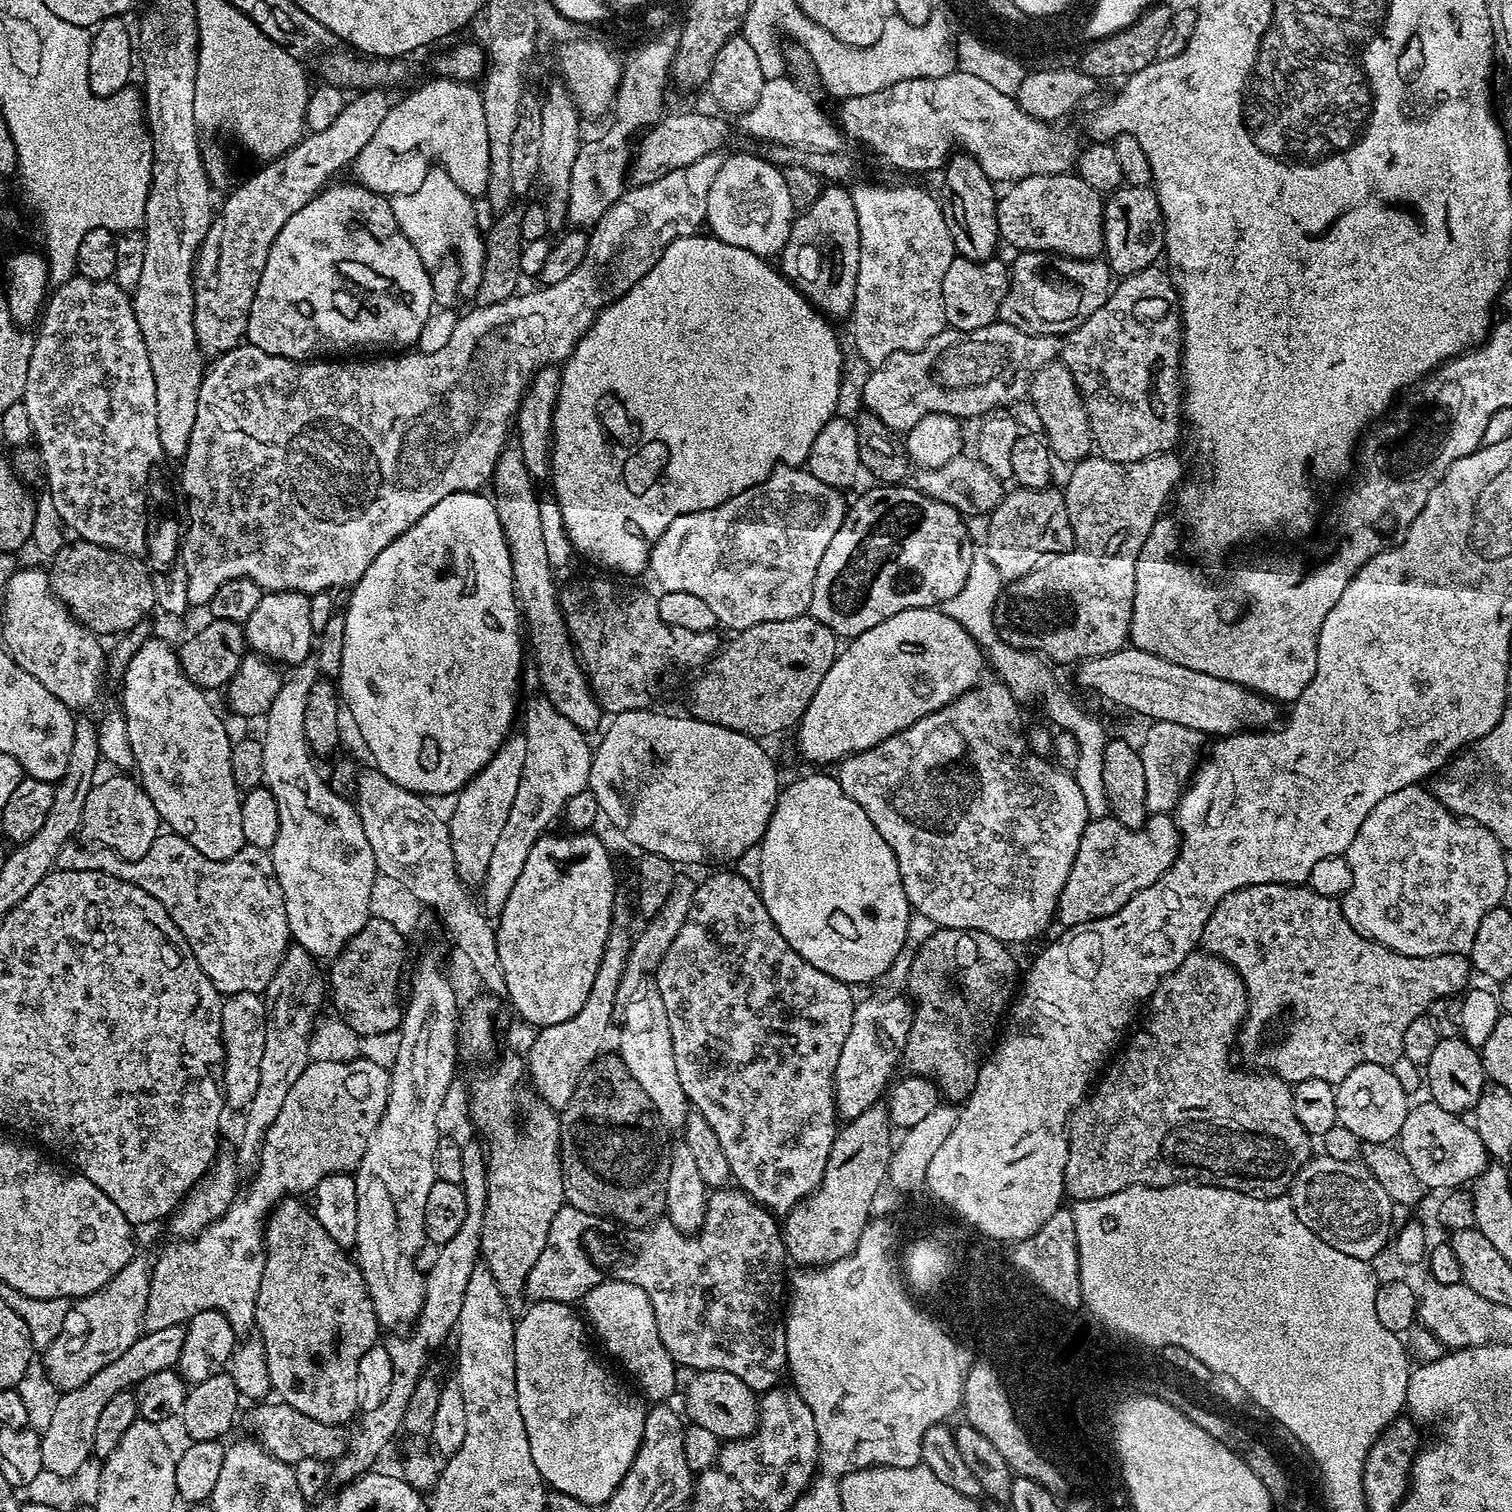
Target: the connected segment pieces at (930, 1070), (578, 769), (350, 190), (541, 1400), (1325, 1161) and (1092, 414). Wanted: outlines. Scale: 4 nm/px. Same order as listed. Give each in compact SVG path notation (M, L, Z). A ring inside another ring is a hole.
M936 928L925 938L924 945L917 950L908 968L907 995L914 1005L914 1015L910 1034L906 1038L902 1064L908 1067L906 1069L911 1075L924 1076L935 1082L949 1101L963 1102L974 1090L982 1057L989 1051L1001 1027L1002 1017L1013 1003L1018 976L1016 980L1016 960L1012 952L1013 949L1004 941L985 932L969 928Z
M525 695L526 706L522 708L522 732L526 738L525 765L519 779L514 803L502 826L493 857L480 886L480 904L484 915L490 920L499 919L510 892L529 857L530 850L545 835L548 826L561 817L564 806L575 794L588 788L590 766L592 765L592 746L580 728L574 726L550 700L538 700L536 696Z
M355 182L336 184L325 187L317 193L312 201L307 202L298 213L294 214L282 230L279 231L274 244L270 248L269 258L266 259L265 269L262 270L261 281L258 282L257 294L254 295L253 305L250 306L247 343L253 344L258 350L266 350L271 356L281 356L287 360L312 362L317 358L344 358L356 354L359 348L392 348L388 350L408 350L417 343L422 326L434 312L432 295L432 272L422 262L418 250L402 234L398 222L394 218L391 199L380 196L369 188L364 188Z
M541 1300L533 1303L515 1321L514 1362L518 1410L522 1410L522 1422L526 1422L526 1438L530 1438L530 1458L534 1458L534 1466L538 1466L538 1474L545 1485L551 1491L570 1494L587 1504L604 1506L622 1482L626 1470L630 1470L634 1454L638 1454L646 1404L635 1391L632 1393L630 1389L623 1388L596 1361L595 1354L588 1349L588 1336L584 1333L585 1321L576 1317L576 1310L570 1304Z
M1323 1154L1313 1155L1298 1170L1286 1199L1291 1202L1294 1214L1298 1214L1322 1242L1334 1246L1334 1250L1342 1250L1342 1254L1350 1254L1350 1258L1372 1262L1384 1247L1389 1247L1394 1232L1394 1205L1378 1178L1370 1174L1363 1162L1335 1161Z
M1160 266L1143 268L1134 274L1123 277L1109 292L1106 302L1082 322L1073 332L1063 337L1060 345L1059 363L1064 364L1070 370L1074 382L1078 386L1080 396L1088 411L1088 421L1094 441L1094 448L1101 456L1105 456L1110 462L1138 462L1147 460L1149 456L1156 456L1160 452L1171 452L1180 440L1180 424L1182 425L1182 386L1176 378L1174 366L1182 366L1182 320L1174 320L1172 324L1158 324L1152 328L1152 338L1146 338L1148 328L1142 328L1142 324L1134 318L1134 304L1146 296L1170 296L1178 294L1171 275L1168 276L1160 269ZM1152 360L1164 362L1164 374L1154 372L1156 368L1146 368Z

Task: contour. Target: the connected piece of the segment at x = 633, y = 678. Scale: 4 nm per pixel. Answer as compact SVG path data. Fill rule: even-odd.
M596 576L593 580L580 580L577 584L570 585L565 592L563 589L559 593L560 608L564 613L569 635L605 713L651 709L652 699L657 695L654 686L662 686L662 677L654 676L658 668L664 666L666 670L668 662L676 662L676 658L682 656L705 656L708 661L711 661L712 657L720 651L722 640L716 637L715 631L695 632L684 630L682 626L667 624L662 618L660 602L655 595L651 596L644 588L635 588L632 585L635 583L621 582L619 579L604 576Z

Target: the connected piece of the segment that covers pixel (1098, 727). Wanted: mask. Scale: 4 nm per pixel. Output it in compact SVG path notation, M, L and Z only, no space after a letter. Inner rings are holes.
M1055 671L1044 676L1044 684L1036 684L1036 688L1048 688L1048 693L1042 701L1044 712L1060 728L1065 728L1076 739L1076 768L1074 775L1078 782L1078 790L1086 798L1088 815L1093 820L1109 815L1106 802L1106 785L1102 782L1102 754L1110 739L1109 733L1104 733L1104 724L1096 716L1091 716L1080 704L1075 704L1066 693L1060 689L1058 676Z

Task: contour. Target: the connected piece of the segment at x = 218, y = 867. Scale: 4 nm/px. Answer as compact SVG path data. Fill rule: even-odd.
M175 834L157 836L150 850L146 850L146 854L137 860L123 860L109 848L88 847L92 848L79 848L76 842L68 843L60 852L59 867L63 870L101 872L130 882L138 886L138 890L146 890L150 898L158 898L158 902L166 906L166 914L174 918L174 926L178 926L186 942L190 942L190 950L194 950L194 958L198 958L198 966L202 966L206 978L210 978L210 982L214 982L224 996L239 992L263 993L267 989L290 947L286 902L282 898L282 886L278 886L278 878L274 874L271 851L256 849L245 843L234 858L211 860L206 858L206 854L198 854L190 842Z

